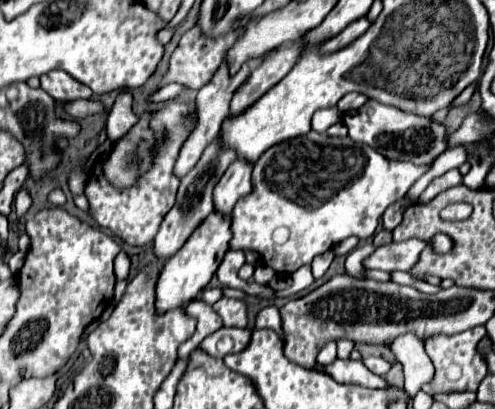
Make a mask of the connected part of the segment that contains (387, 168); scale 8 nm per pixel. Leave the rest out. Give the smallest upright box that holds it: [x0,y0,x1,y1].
[231,130,429,276]

